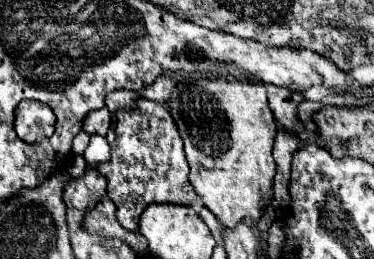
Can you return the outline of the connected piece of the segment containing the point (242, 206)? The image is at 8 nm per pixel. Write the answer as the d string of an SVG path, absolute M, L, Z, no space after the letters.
M190 77L188 81L182 81L180 87L182 89L174 89L168 107L184 141L184 151L190 165L190 183L222 227L226 225L232 229L238 223L246 223L250 227L256 225L272 201L272 181L276 175L276 161L272 157L276 121L266 101L266 89L250 85L248 81L236 81L232 77Z

